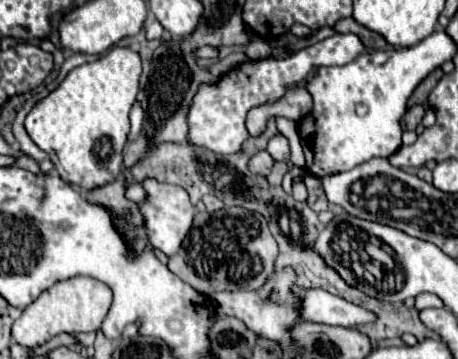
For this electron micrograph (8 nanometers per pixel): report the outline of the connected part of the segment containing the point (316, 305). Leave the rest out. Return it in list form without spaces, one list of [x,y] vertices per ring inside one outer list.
[[[301,289],[297,297],[301,299],[303,321],[353,327],[357,323],[369,323],[375,319],[373,313],[321,289]]]

